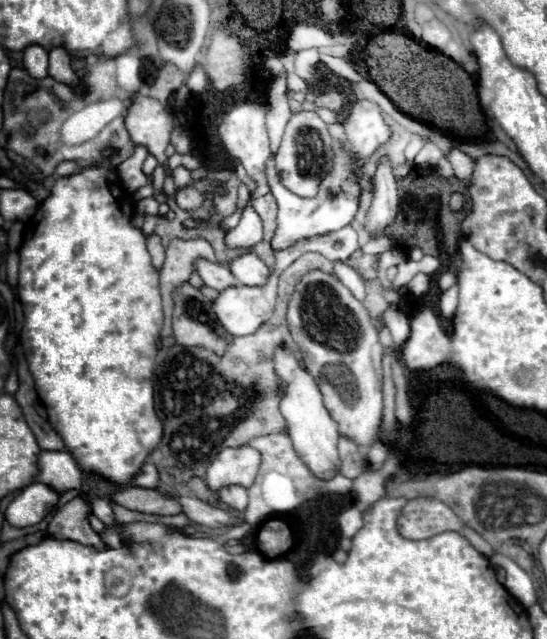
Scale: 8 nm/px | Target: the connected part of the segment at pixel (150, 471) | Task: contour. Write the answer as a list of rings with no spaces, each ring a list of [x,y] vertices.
[[[147,462],[141,472],[135,476],[135,480],[131,482],[131,486],[143,486],[143,488],[155,488],[159,482],[159,470],[157,466],[153,466],[153,462]]]

